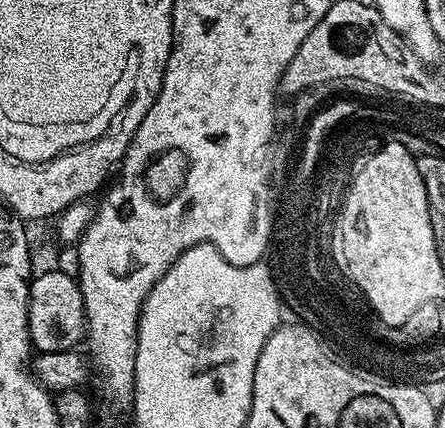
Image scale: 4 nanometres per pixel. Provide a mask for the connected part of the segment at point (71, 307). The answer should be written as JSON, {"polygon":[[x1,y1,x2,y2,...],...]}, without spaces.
{"polygon":[[58,268,30,282,28,299,30,344,39,354,77,350,86,336,86,308,77,280,62,274]]}

